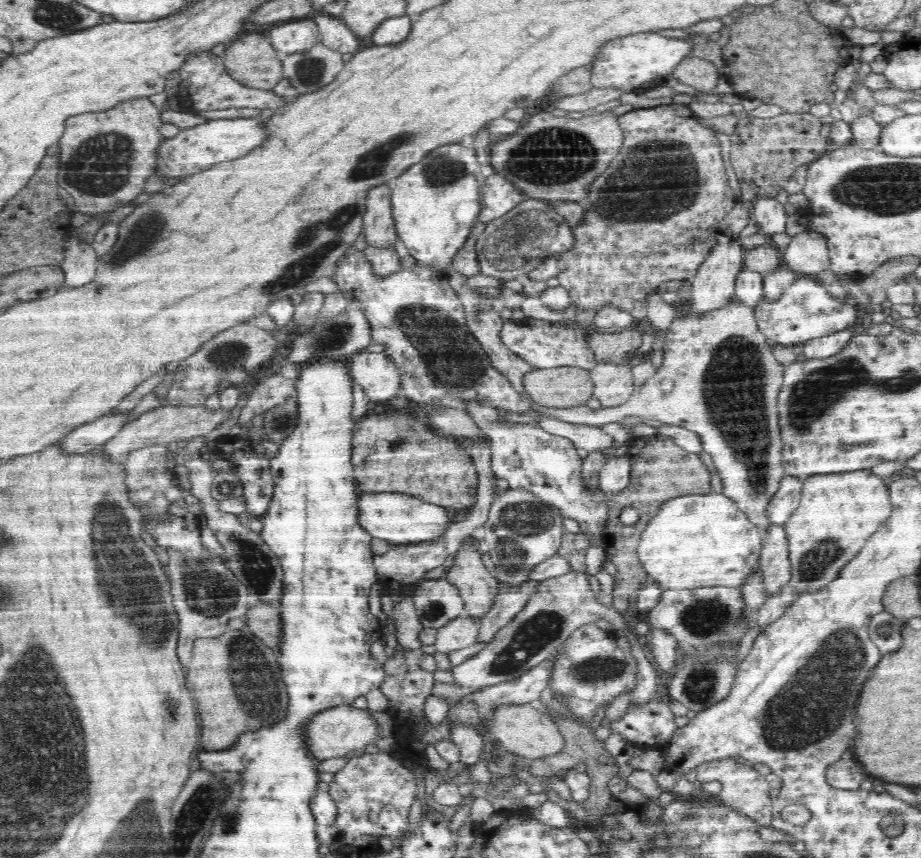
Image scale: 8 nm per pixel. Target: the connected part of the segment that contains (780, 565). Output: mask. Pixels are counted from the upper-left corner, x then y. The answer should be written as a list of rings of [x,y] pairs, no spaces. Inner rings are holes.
[[[770,525],[759,558],[766,598],[791,580],[791,562],[784,525]]]

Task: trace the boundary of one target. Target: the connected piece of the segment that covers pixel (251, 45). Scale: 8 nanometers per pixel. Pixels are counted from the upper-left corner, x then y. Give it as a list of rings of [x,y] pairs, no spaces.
[[[244,32],[226,47],[222,63],[234,80],[258,90],[272,91],[284,77],[268,34]]]

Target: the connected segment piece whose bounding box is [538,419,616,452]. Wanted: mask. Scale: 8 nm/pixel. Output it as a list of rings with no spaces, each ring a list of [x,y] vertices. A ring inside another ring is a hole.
[[[542,419],[538,422],[546,432],[556,436],[566,437],[576,448],[583,448],[588,452],[608,449],[612,452],[616,444],[612,436],[601,427],[583,424],[570,424],[563,420]]]

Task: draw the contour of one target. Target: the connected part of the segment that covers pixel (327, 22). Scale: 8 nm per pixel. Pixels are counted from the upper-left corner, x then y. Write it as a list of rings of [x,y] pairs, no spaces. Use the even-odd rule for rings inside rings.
[[[317,12],[313,17],[318,25],[322,43],[342,54],[355,54],[362,48],[358,35],[354,34],[340,17]]]

